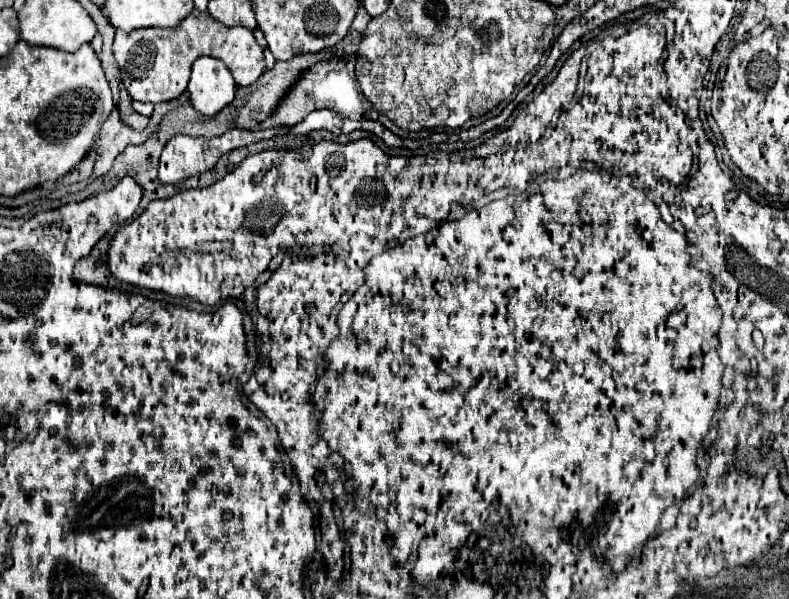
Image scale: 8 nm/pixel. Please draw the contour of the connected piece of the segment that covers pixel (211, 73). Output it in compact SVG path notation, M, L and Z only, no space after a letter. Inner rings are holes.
M200 56L192 66L188 94L192 106L204 114L214 116L234 100L236 82L222 60Z

